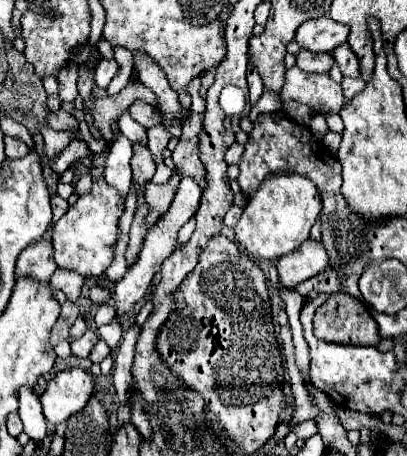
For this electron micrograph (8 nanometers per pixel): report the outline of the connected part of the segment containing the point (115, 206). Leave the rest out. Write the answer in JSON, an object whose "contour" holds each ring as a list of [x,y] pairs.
{"contour":[[[99,179],[93,189],[79,197],[75,205],[53,225],[53,255],[55,263],[63,269],[77,271],[87,277],[97,277],[105,273],[109,263],[113,261],[115,241],[117,241],[117,219],[123,213],[123,205],[119,201],[119,193]]]}

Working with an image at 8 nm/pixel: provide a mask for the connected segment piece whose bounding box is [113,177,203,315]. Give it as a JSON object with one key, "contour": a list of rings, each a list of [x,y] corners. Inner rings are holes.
{"contour":[[[185,177],[181,179],[179,183],[179,189],[177,189],[177,195],[171,203],[171,207],[161,215],[159,223],[149,229],[145,241],[143,241],[143,249],[137,257],[137,261],[125,271],[123,279],[115,283],[115,291],[113,291],[113,299],[115,299],[115,309],[117,309],[117,315],[123,315],[127,311],[133,309],[133,305],[145,297],[151,281],[153,281],[153,275],[159,271],[159,265],[163,263],[163,259],[167,259],[173,251],[175,251],[175,245],[177,245],[177,233],[179,229],[195,215],[197,211],[197,205],[199,205],[199,197],[201,197],[201,187],[191,179],[191,177]]]}

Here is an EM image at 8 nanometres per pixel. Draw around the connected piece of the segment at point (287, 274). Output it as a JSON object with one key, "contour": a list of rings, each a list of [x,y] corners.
{"contour":[[[307,239],[299,249],[283,255],[277,261],[279,281],[287,289],[295,289],[299,283],[315,277],[329,265],[329,257],[321,241]]]}

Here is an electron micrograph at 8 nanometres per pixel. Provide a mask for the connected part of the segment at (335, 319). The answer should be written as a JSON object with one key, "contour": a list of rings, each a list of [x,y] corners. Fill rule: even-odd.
{"contour":[[[333,293],[329,299],[315,311],[313,317],[313,333],[321,341],[333,341],[339,345],[377,345],[379,331],[367,307],[347,293]]]}

